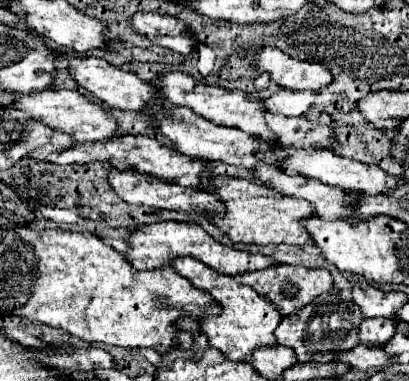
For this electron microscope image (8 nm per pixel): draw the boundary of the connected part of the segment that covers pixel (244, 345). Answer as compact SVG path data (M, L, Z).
M177 258L171 264L181 276L189 278L193 286L207 290L213 300L217 304L223 306L223 314L221 316L205 316L201 320L201 330L209 336L209 344L217 350L221 350L229 360L235 362L249 362L253 358L253 350L257 348L265 348L265 346L275 346L275 328L281 322L281 314L279 310L269 304L269 300L261 298L253 288L241 284L237 278L233 276L223 276L217 274L215 270L211 270L209 266L205 266L203 262L195 260L195 258Z

